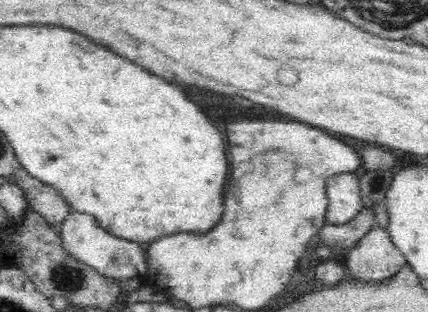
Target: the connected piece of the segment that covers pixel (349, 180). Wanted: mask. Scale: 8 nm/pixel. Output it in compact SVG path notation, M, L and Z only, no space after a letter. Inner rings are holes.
M355 171L337 173L326 181L328 206L325 223L335 227L346 224L363 209L359 174Z

